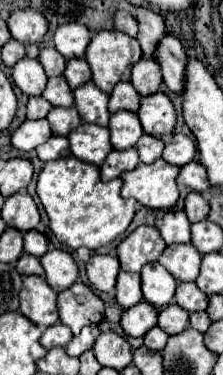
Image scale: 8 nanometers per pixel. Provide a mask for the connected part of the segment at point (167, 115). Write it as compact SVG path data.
M163 92L141 98L137 116L143 124L143 132L155 138L167 138L175 128L175 108Z

